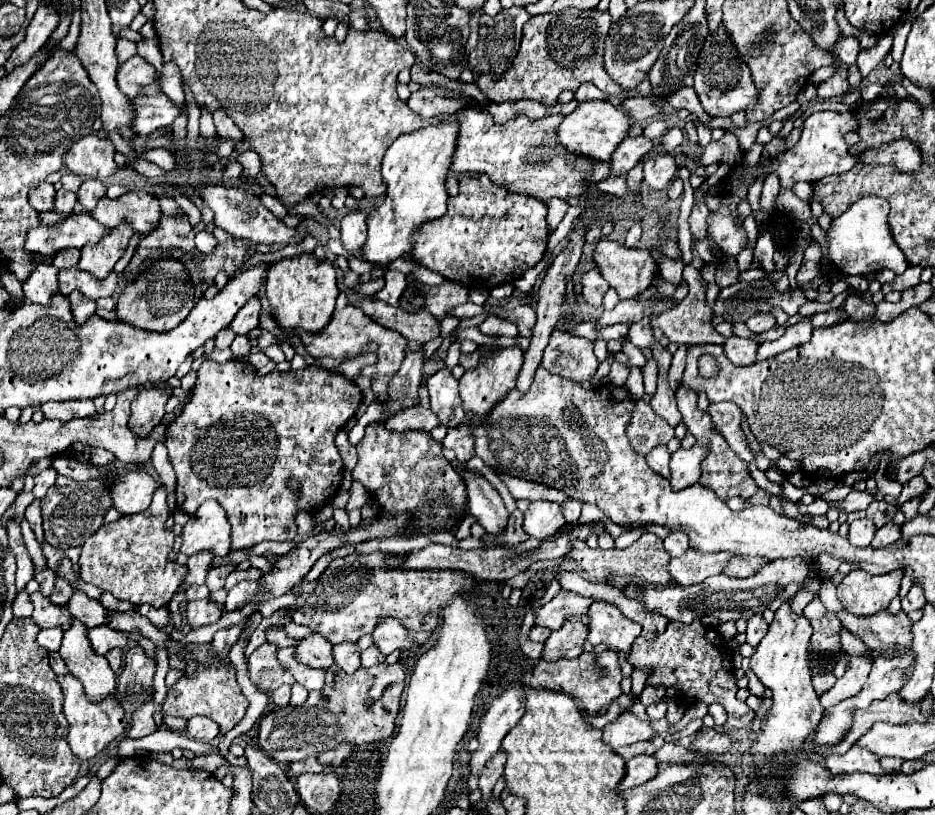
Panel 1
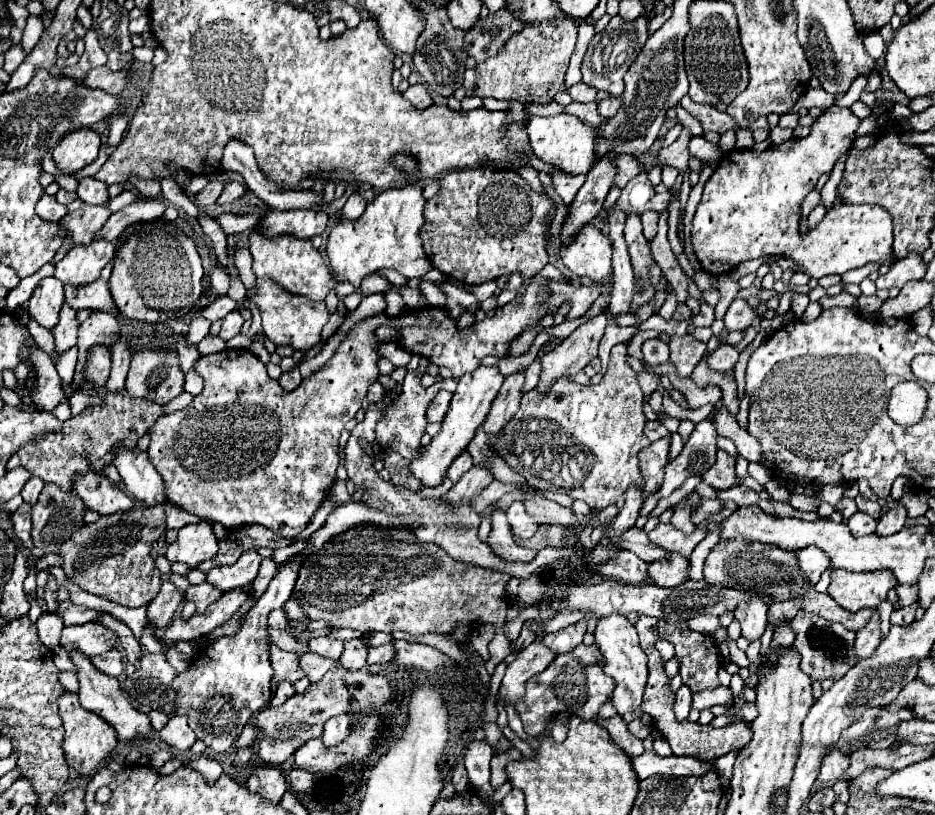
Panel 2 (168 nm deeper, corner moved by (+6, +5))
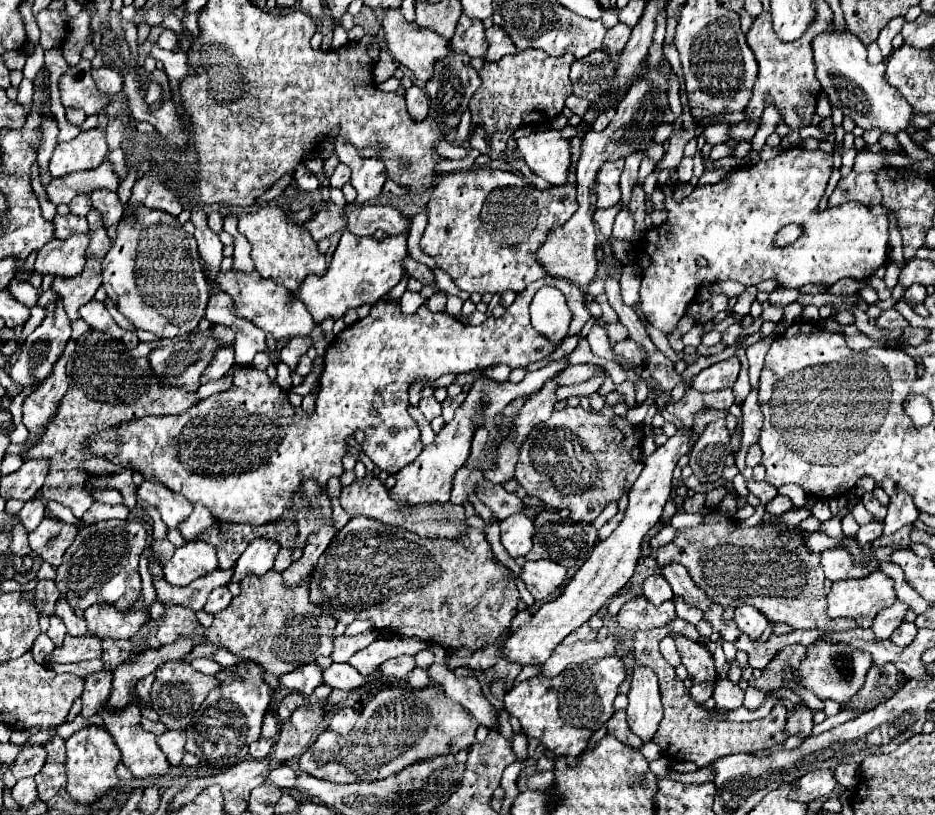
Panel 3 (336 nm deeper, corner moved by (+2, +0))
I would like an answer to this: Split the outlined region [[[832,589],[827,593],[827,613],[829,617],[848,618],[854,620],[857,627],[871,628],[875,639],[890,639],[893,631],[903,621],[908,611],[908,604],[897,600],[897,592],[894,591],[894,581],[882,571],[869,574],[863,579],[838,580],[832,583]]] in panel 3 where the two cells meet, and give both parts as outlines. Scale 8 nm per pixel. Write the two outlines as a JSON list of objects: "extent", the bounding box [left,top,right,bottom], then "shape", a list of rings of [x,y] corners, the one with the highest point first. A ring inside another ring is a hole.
[{"extent":[827,571,897,629],"shape":[[[882,571],[869,574],[863,579],[838,580],[832,583],[832,589],[827,593],[827,613],[829,617],[848,618],[854,620],[857,627],[862,629],[871,628],[876,615],[890,607],[897,600],[897,592],[894,591],[894,581]]]},{"extent":[871,600,908,639],"shape":[[[896,600],[890,607],[882,609],[882,611],[876,615],[874,622],[871,622],[871,630],[874,632],[875,639],[890,639],[893,631],[905,621],[908,608],[907,603]]]}]

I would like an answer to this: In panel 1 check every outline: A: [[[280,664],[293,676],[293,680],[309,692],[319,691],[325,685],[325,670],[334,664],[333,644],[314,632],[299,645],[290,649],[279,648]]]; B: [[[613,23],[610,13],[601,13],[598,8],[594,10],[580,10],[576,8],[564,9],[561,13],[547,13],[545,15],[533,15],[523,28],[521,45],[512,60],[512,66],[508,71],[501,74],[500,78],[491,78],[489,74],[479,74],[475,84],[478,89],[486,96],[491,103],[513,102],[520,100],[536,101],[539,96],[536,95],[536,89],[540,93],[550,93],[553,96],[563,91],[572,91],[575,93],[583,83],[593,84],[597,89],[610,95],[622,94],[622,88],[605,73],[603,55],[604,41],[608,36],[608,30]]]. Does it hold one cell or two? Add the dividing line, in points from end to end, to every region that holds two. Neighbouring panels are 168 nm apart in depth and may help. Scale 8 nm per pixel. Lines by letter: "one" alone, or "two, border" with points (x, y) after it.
A: two, border (295, 647), (295, 657), (297, 659), (310, 666), (325, 669)
B: one

